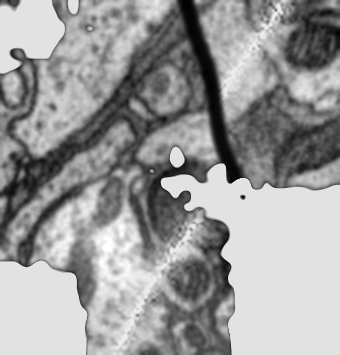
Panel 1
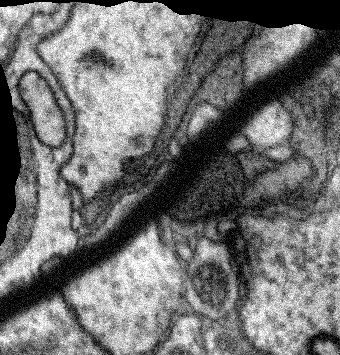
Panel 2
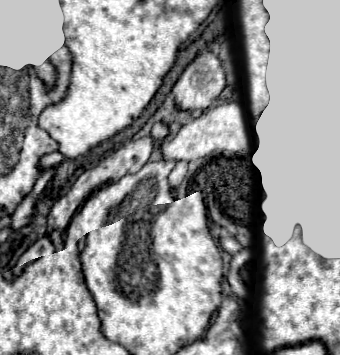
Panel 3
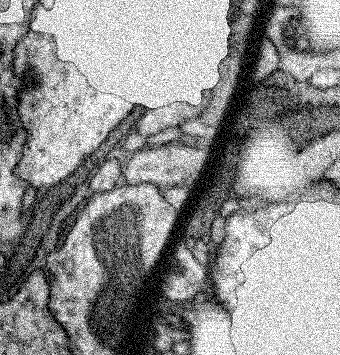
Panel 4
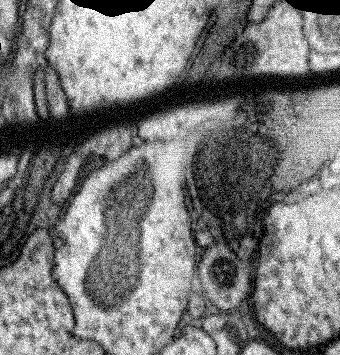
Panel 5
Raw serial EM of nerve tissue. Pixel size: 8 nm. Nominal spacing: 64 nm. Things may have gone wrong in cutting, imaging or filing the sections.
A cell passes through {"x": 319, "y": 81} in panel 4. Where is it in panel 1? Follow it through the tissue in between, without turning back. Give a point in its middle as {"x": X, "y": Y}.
{"x": 329, "y": 103}

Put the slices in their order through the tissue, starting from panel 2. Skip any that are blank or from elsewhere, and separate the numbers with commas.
2, 1, 3, 5, 4

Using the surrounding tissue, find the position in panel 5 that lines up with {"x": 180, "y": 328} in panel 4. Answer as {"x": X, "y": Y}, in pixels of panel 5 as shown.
{"x": 234, "y": 340}

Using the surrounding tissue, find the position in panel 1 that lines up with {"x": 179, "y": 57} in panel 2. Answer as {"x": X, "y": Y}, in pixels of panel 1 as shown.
{"x": 151, "y": 24}

